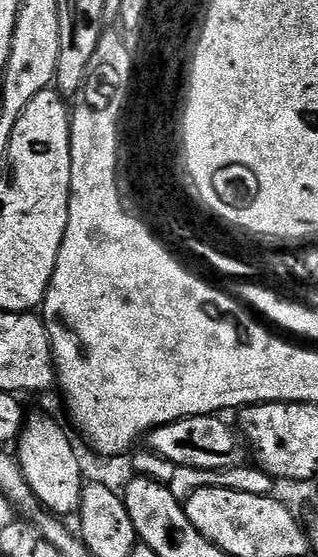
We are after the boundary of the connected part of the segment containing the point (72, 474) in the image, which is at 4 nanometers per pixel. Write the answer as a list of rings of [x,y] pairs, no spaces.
[[[35,413],[24,420],[17,438],[18,445],[19,466],[39,504],[49,513],[74,514],[79,507],[85,476],[83,477],[83,469],[79,466],[79,457],[71,446],[70,435],[53,418],[46,417],[43,413]]]

